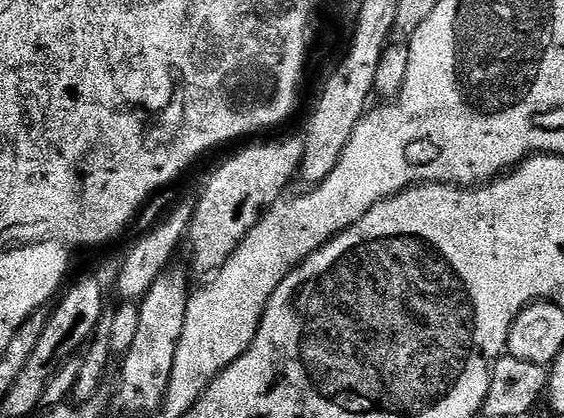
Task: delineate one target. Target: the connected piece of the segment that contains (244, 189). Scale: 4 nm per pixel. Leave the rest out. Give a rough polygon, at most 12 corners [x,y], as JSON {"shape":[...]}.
{"shape":[[299,134],[209,177],[186,236],[214,273],[297,178]]}

